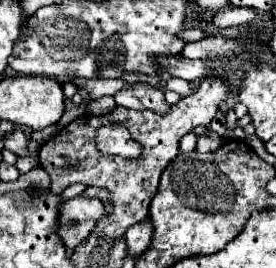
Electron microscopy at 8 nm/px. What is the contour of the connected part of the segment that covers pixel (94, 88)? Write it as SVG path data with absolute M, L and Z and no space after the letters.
M75 78L73 84L75 84L77 88L89 90L89 96L91 96L93 100L103 98L103 96L115 96L115 92L119 92L121 88L127 86L127 82L123 82L123 80L103 80L103 78L93 78L93 80Z

